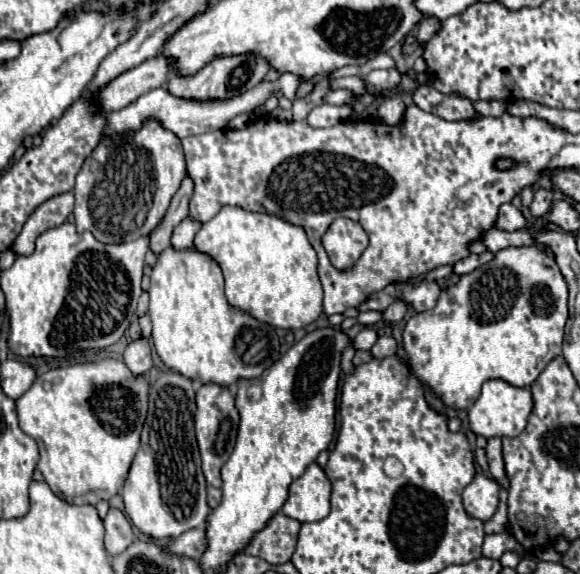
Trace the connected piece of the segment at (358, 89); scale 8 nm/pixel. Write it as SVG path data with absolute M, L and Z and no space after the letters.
M343 77L332 82L330 90L348 89L355 94L362 95L365 93L364 80L361 77Z

